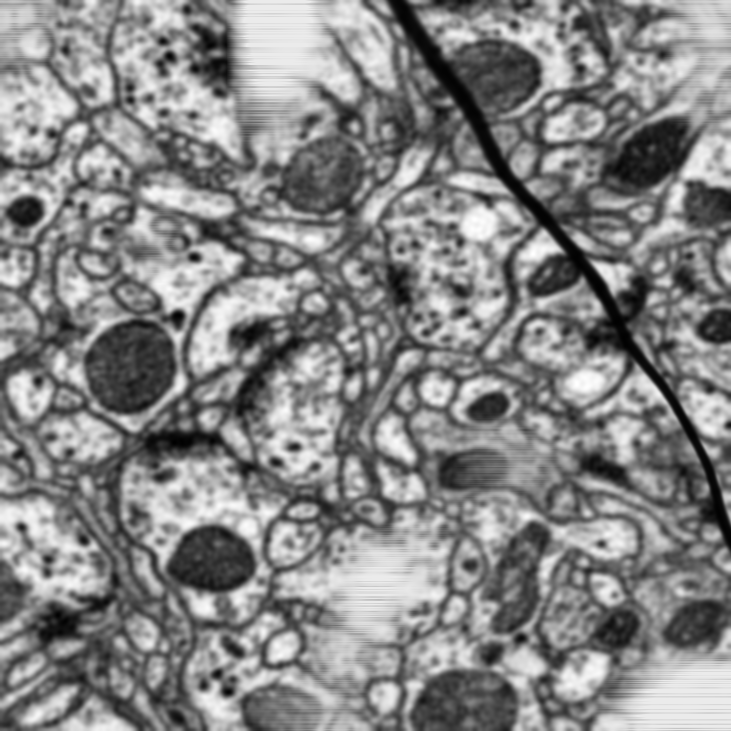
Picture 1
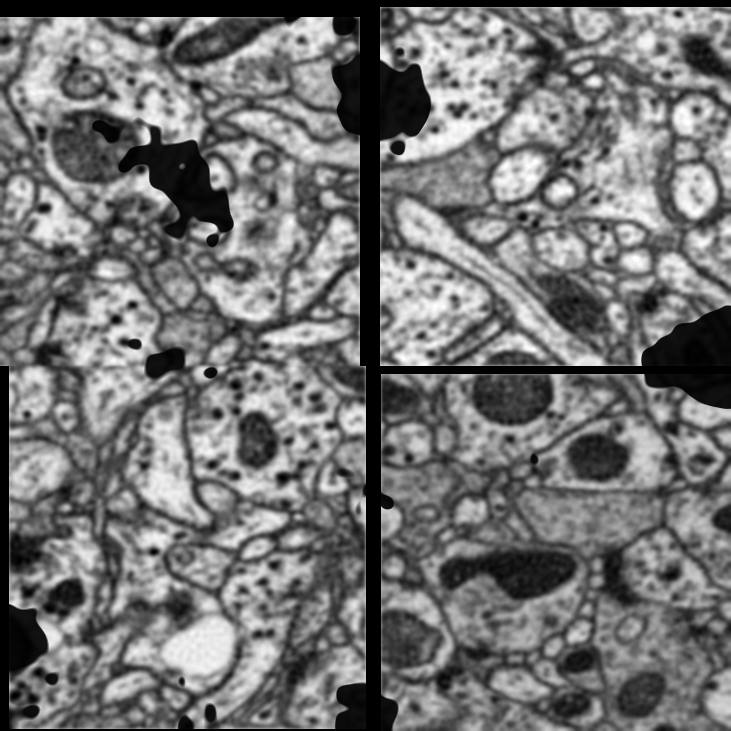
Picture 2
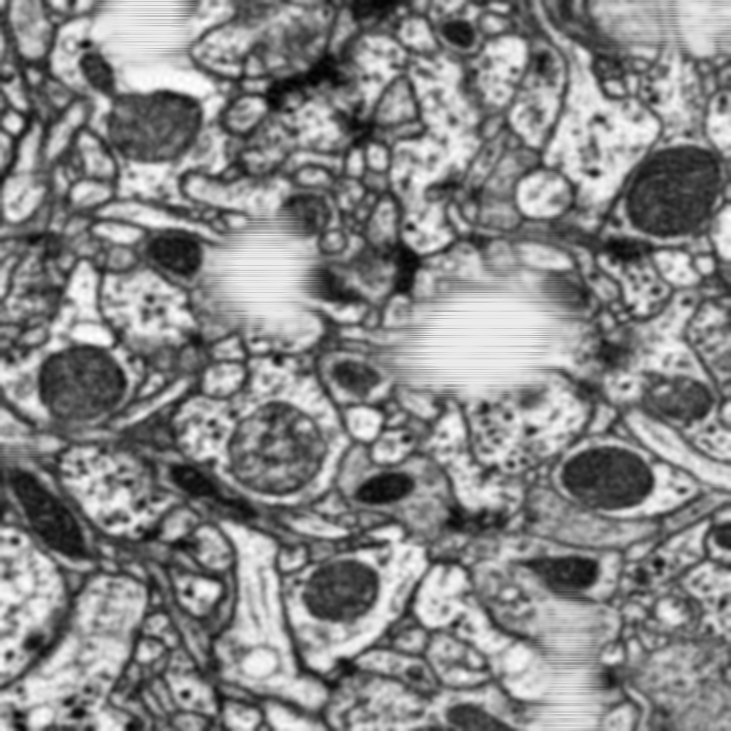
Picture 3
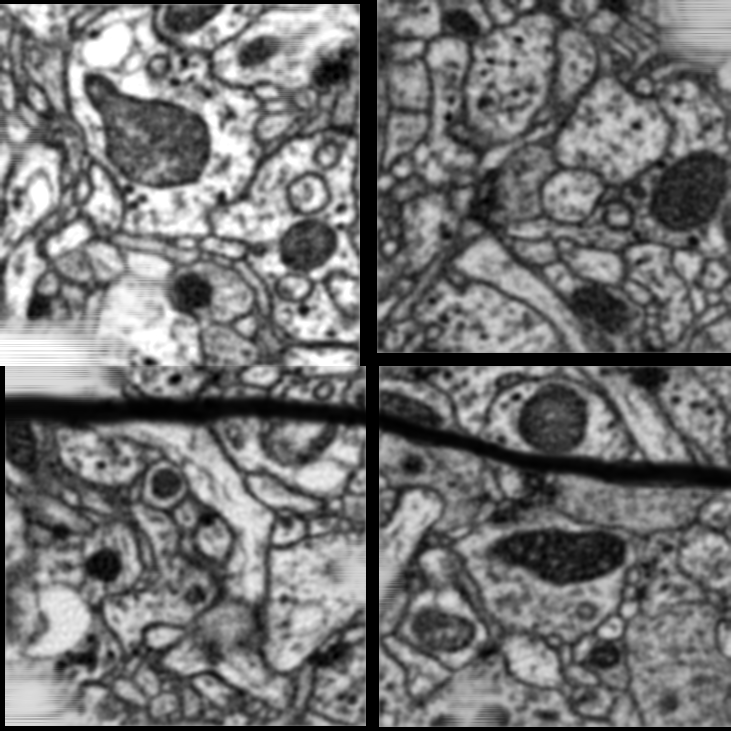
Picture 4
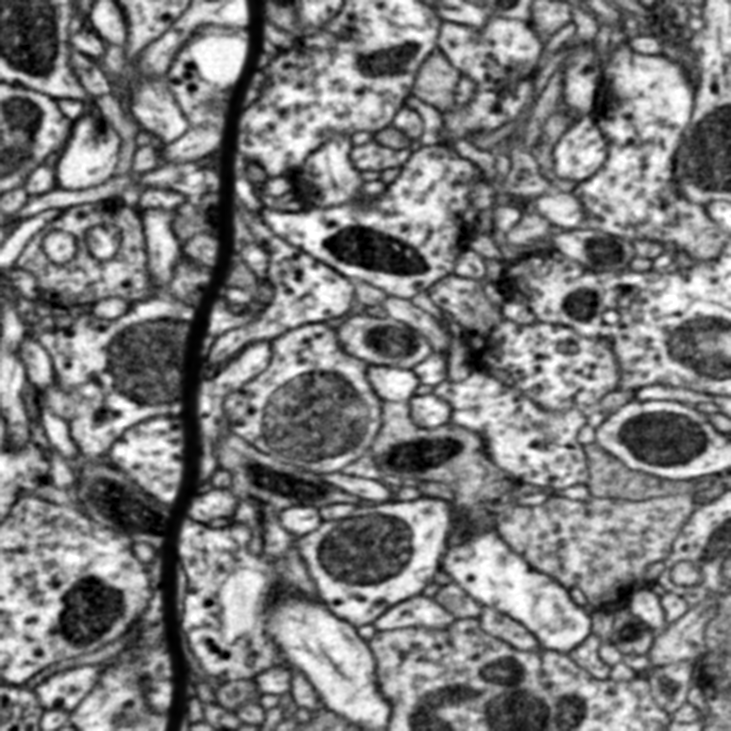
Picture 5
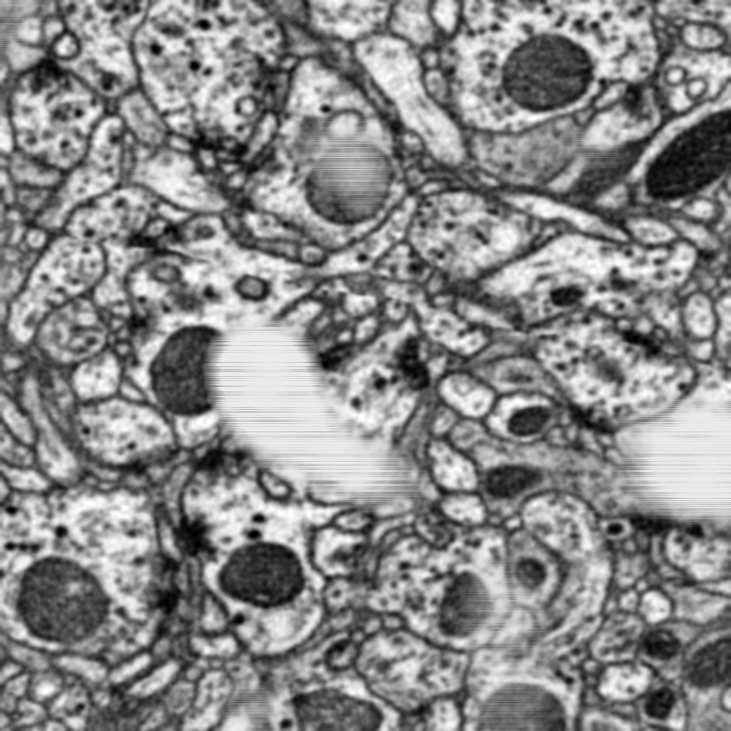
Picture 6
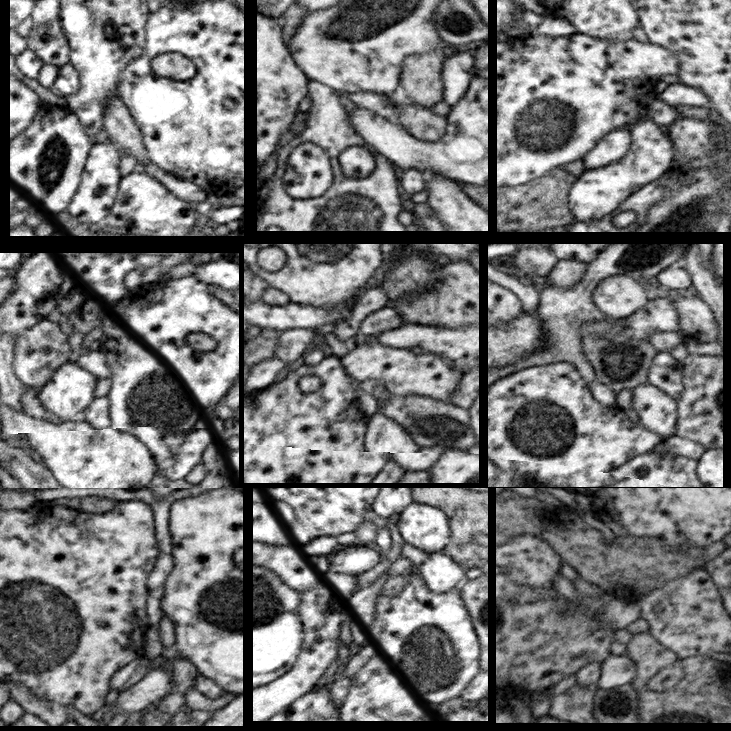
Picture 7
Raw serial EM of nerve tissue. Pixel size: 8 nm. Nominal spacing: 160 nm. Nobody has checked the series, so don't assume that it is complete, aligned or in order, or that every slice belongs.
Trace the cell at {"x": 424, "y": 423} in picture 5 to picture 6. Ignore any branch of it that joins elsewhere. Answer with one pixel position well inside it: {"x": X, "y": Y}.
{"x": 522, "y": 417}

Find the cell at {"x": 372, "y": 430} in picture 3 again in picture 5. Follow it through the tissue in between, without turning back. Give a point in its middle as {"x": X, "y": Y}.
{"x": 396, "y": 385}

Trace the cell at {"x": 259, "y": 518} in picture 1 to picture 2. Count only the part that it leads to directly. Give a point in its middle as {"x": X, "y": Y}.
{"x": 188, "y": 641}

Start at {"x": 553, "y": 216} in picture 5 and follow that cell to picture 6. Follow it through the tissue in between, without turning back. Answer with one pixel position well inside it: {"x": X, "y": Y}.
{"x": 649, "y": 231}

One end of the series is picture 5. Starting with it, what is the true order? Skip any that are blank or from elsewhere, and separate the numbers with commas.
5, 3, 4, 2, 7, 6, 1

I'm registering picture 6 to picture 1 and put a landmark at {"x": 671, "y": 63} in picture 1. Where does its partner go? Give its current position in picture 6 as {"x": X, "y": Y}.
{"x": 718, "y": 62}

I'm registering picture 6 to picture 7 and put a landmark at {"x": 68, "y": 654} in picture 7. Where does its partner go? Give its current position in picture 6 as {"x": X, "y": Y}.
{"x": 102, "y": 632}

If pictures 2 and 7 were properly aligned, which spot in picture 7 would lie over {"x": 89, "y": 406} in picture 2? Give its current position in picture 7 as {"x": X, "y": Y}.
{"x": 145, "y": 404}

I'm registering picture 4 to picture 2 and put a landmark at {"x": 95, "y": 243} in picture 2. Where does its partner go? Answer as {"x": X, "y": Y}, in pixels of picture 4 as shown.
{"x": 149, "y": 245}

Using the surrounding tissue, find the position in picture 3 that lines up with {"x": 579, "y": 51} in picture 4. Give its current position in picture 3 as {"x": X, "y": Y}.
{"x": 555, "y": 56}

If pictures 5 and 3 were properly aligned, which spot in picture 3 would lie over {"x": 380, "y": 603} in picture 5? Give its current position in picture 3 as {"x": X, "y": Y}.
{"x": 353, "y": 644}

